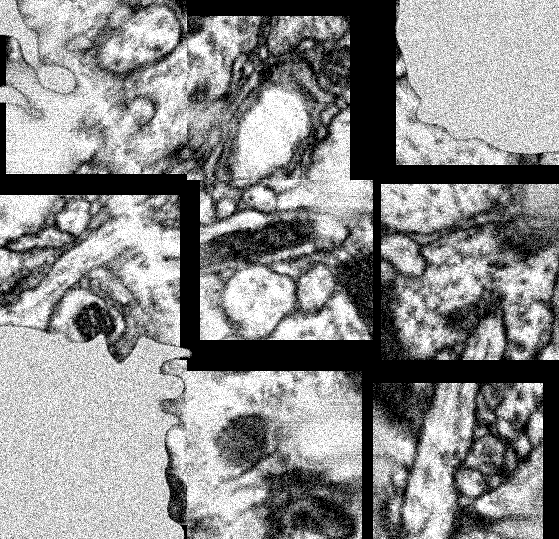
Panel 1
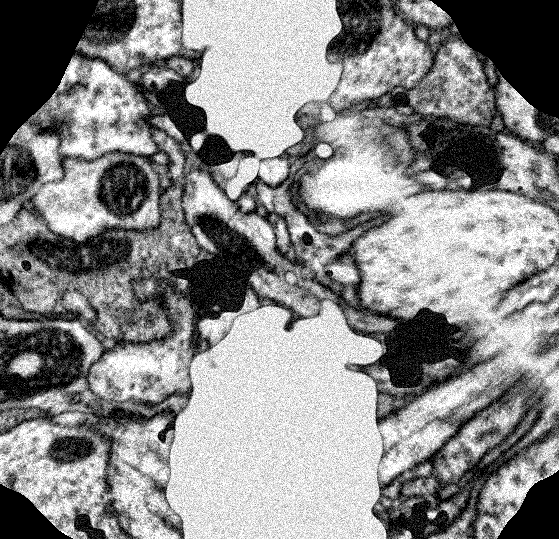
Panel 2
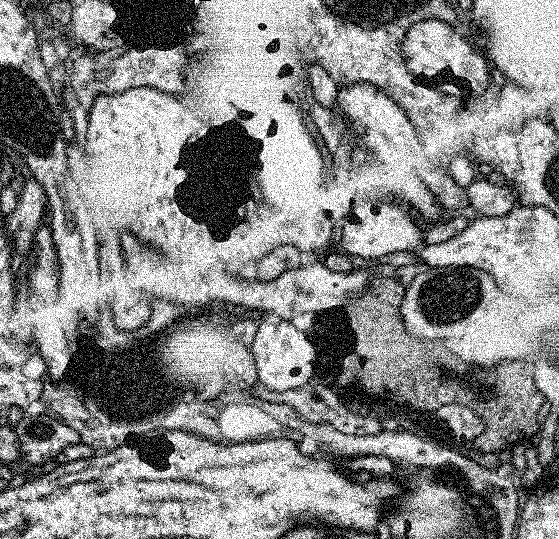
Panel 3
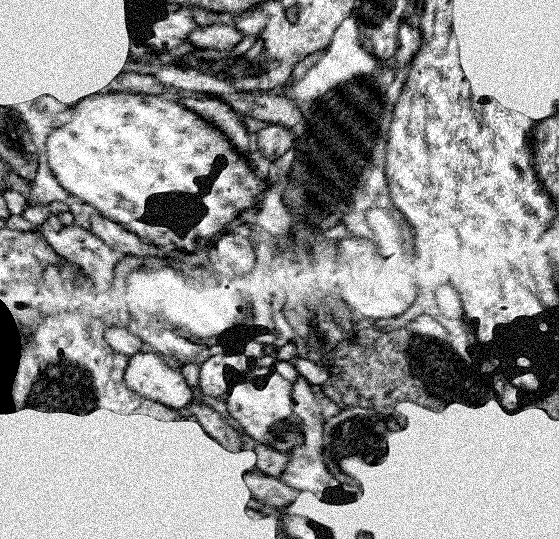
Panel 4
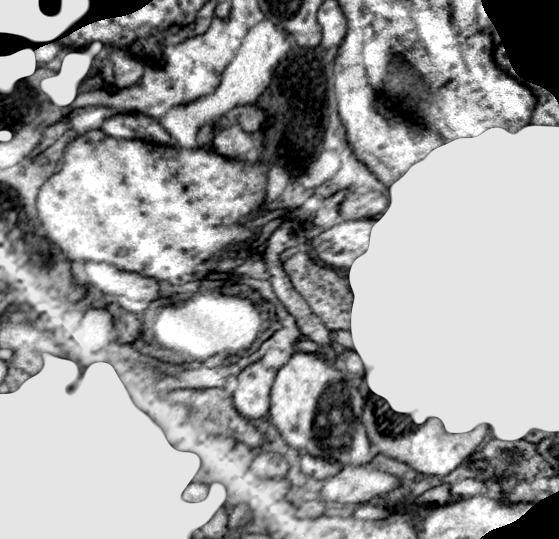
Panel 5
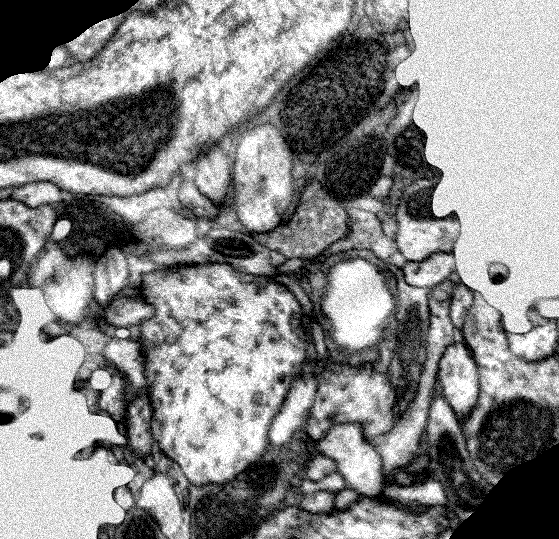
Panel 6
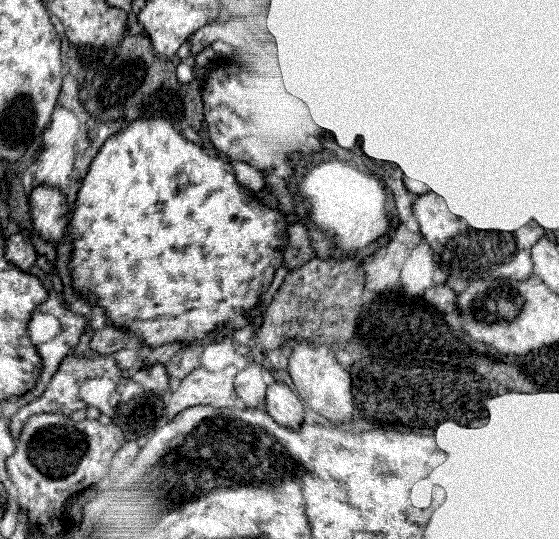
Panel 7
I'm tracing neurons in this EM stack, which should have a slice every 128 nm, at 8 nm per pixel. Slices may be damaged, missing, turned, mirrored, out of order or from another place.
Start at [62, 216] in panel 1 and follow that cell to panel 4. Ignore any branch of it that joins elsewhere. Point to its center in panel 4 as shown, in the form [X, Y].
[269, 490]

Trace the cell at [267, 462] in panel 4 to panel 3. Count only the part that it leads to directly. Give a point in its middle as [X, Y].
[441, 233]

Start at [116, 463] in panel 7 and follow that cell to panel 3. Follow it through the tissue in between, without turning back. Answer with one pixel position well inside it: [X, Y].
[75, 452]

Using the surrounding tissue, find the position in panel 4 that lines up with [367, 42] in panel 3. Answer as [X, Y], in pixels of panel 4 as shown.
[112, 398]

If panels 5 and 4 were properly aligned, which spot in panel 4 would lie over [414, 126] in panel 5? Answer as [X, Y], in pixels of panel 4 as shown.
[445, 201]

